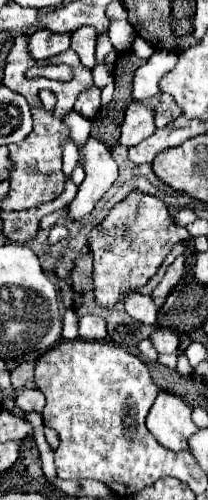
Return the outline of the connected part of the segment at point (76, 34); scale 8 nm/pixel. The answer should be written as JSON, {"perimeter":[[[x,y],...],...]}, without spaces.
{"perimeter":[[[80,26],[72,32],[72,44],[70,48],[80,56],[82,64],[86,68],[92,68],[96,64],[94,52],[96,52],[96,30],[92,26]]]}

